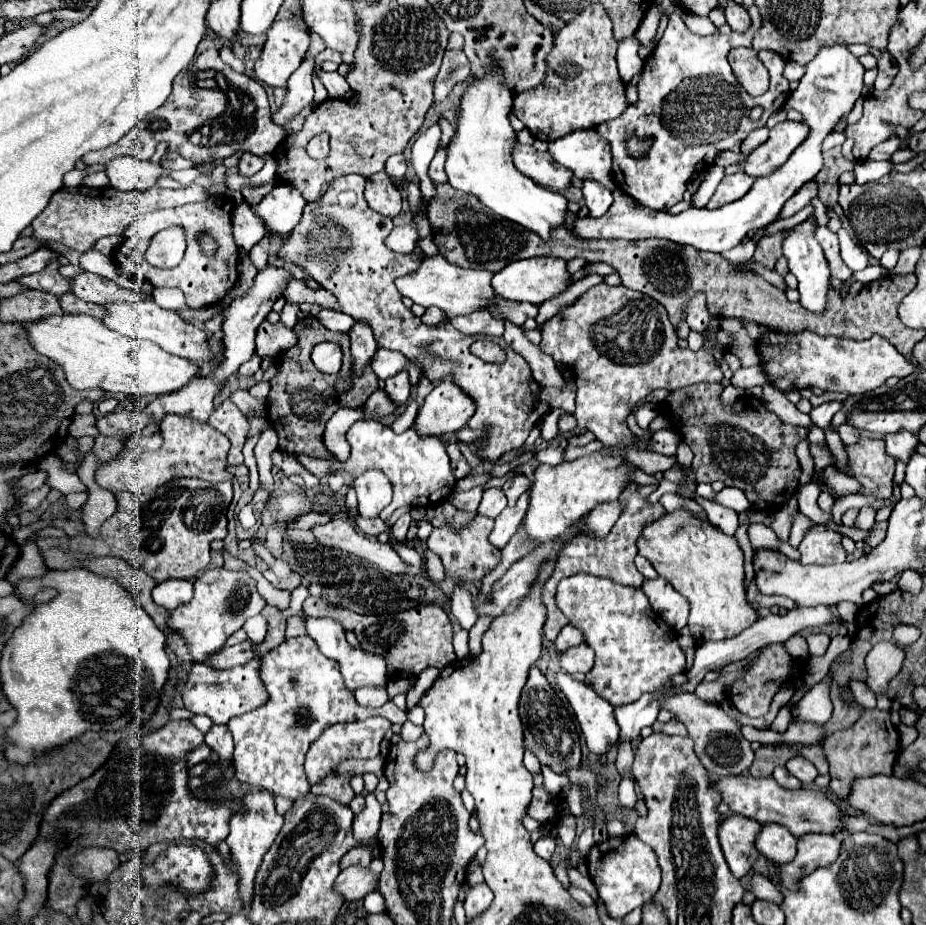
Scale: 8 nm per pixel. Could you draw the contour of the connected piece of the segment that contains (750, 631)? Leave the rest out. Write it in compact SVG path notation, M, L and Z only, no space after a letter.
M799 607L799 609L793 609L789 611L787 615L767 615L767 617L761 617L757 619L751 627L747 627L743 633L739 633L737 637L731 637L731 639L725 639L725 641L707 641L703 645L697 647L697 653L695 653L695 663L693 667L687 671L689 675L689 683L683 685L683 687L677 687L677 691L689 691L693 693L695 687L703 681L705 673L711 671L711 669L723 669L725 665L729 663L737 663L737 661L743 661L745 657L749 657L753 651L757 651L759 647L763 645L771 645L771 643L783 643L787 641L791 635L795 635L797 631L805 629L805 627L817 627L817 625L823 625L823 623L831 623L833 621L833 613L829 611L829 607Z

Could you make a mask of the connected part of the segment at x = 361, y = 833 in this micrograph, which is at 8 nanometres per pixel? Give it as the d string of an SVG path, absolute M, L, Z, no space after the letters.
M374 793L365 796L366 806L361 815L355 817L353 821L353 837L363 845L373 849L377 843L377 833L379 833L379 821L381 821L381 807L377 803Z

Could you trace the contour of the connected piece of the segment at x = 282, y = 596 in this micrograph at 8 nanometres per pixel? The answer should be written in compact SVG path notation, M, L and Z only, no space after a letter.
M249 567L249 573L251 573L253 579L259 583L257 589L259 589L259 593L265 597L267 605L277 607L277 609L281 609L281 611L289 607L289 599L291 599L291 593L289 593L289 591L283 591L283 589L273 587L273 585L263 577L263 573L261 573L257 567Z

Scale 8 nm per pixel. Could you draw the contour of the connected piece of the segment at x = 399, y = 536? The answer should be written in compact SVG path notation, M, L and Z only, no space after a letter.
M403 513L395 523L393 523L393 537L397 539L397 541L405 541L405 535L407 535L407 529L409 529L409 525L411 525L411 515L409 513Z

